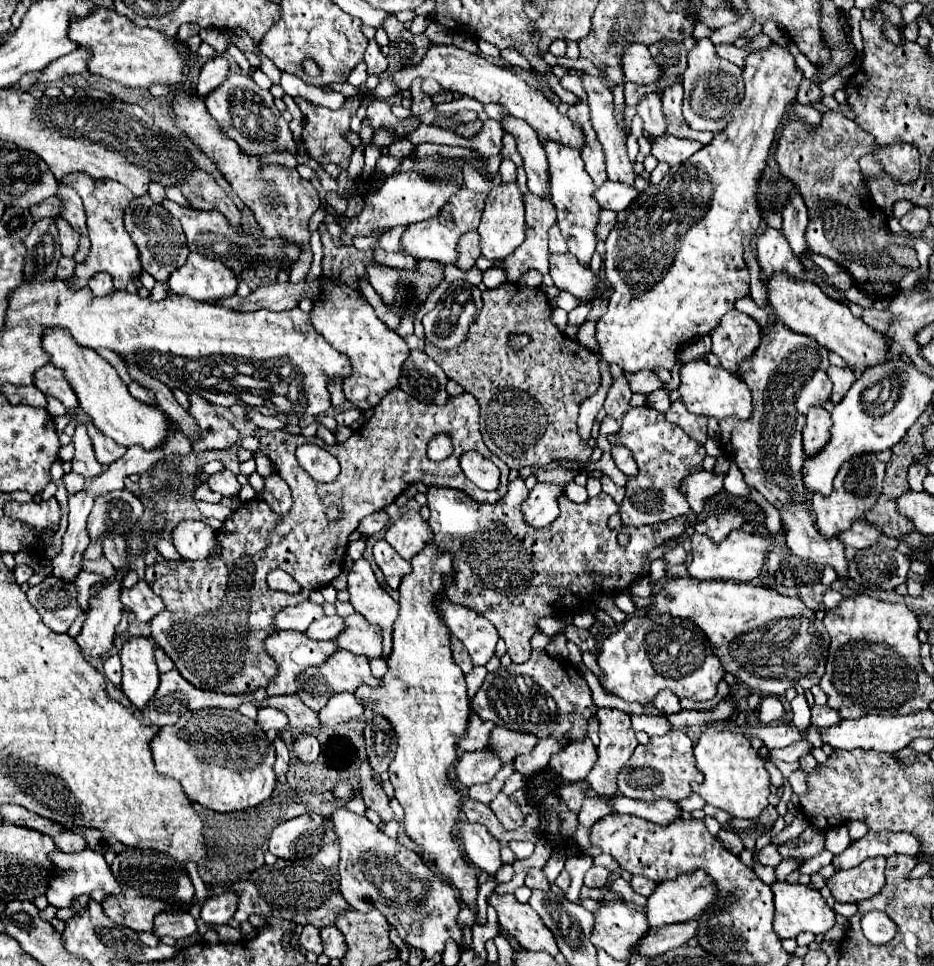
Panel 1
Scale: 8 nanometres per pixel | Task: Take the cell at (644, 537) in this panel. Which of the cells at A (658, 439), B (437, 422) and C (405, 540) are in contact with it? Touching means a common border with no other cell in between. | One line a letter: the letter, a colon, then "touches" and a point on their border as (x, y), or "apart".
A: touches (662, 521)
B: touches (469, 494)
C: touches (431, 530)

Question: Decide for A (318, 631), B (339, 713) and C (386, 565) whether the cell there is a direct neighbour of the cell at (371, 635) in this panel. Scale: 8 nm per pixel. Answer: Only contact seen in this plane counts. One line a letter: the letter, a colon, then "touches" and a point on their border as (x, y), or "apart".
A: touches (341, 630)
B: apart
C: apart

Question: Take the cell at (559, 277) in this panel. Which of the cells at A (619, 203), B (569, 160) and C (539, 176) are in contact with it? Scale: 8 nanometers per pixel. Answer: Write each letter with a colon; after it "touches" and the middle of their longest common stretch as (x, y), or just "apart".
A: apart
B: touches (578, 259)
C: apart

